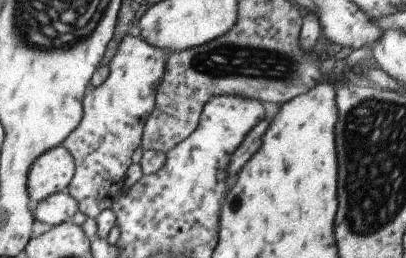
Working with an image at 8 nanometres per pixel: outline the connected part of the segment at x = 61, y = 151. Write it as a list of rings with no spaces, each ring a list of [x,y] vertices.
[[[60,144],[38,156],[30,166],[27,191],[30,200],[40,202],[68,188],[75,173],[74,158]]]

